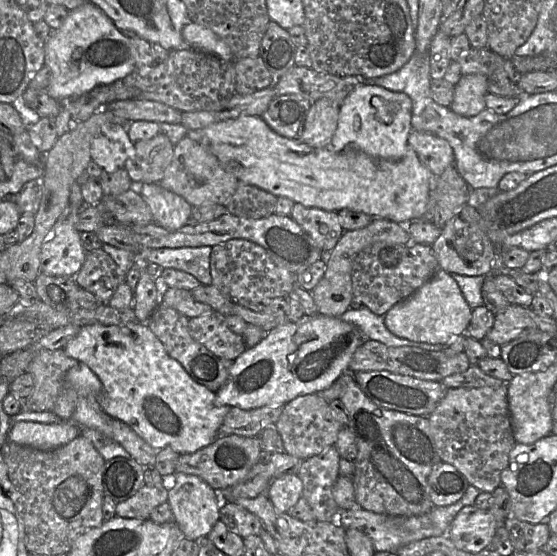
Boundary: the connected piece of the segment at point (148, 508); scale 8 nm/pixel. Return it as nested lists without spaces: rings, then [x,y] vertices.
[[[166,479],[160,487],[144,485],[131,498],[116,503],[116,516],[128,519],[150,519],[152,511],[167,502]]]

